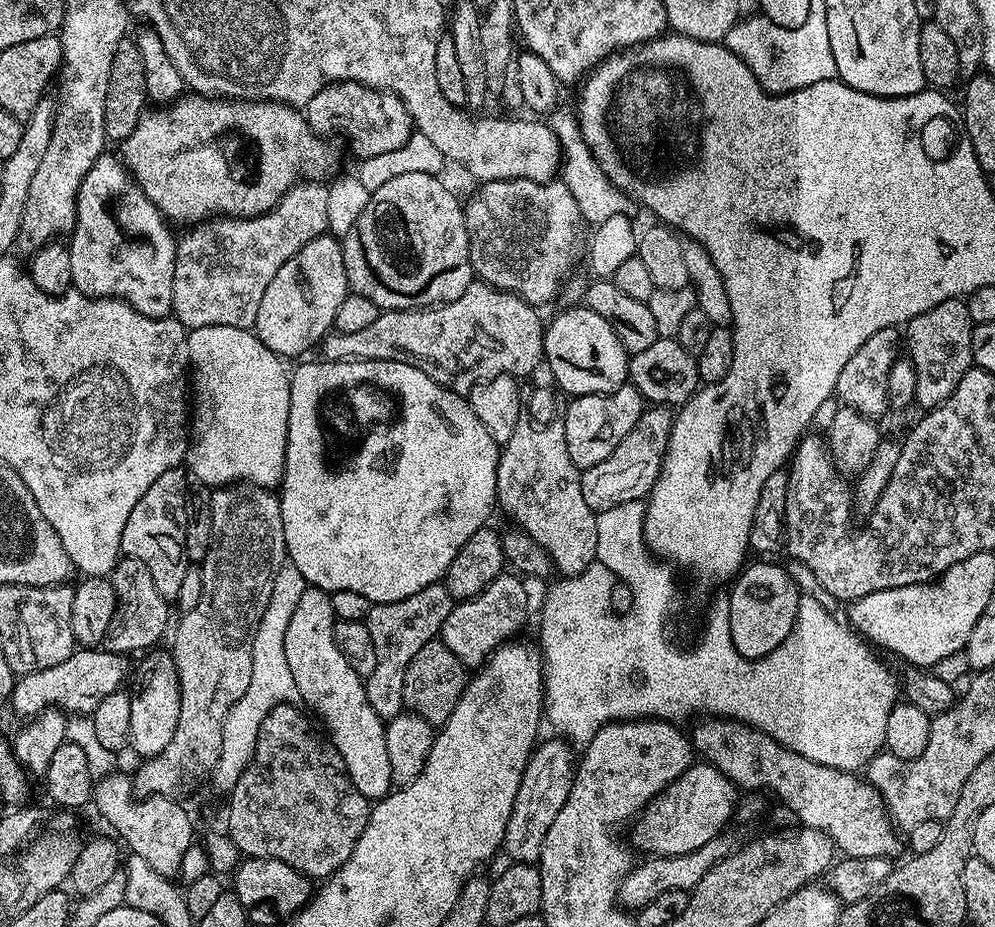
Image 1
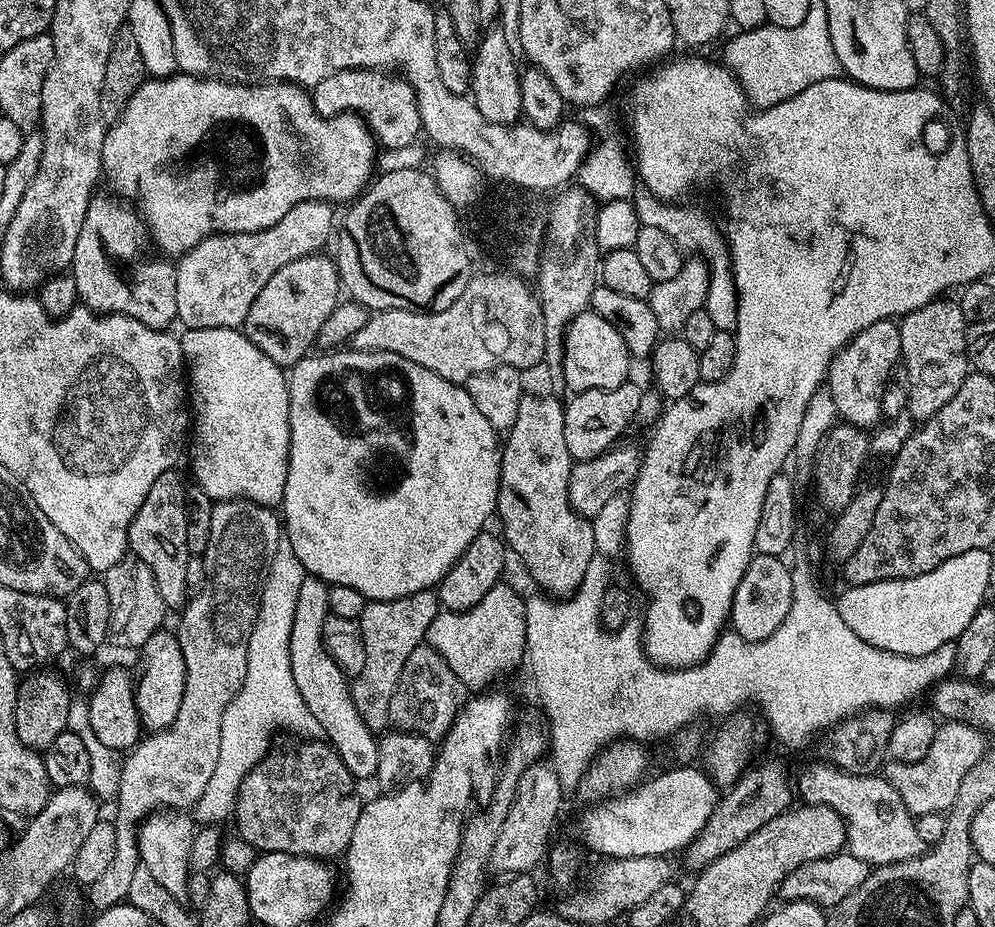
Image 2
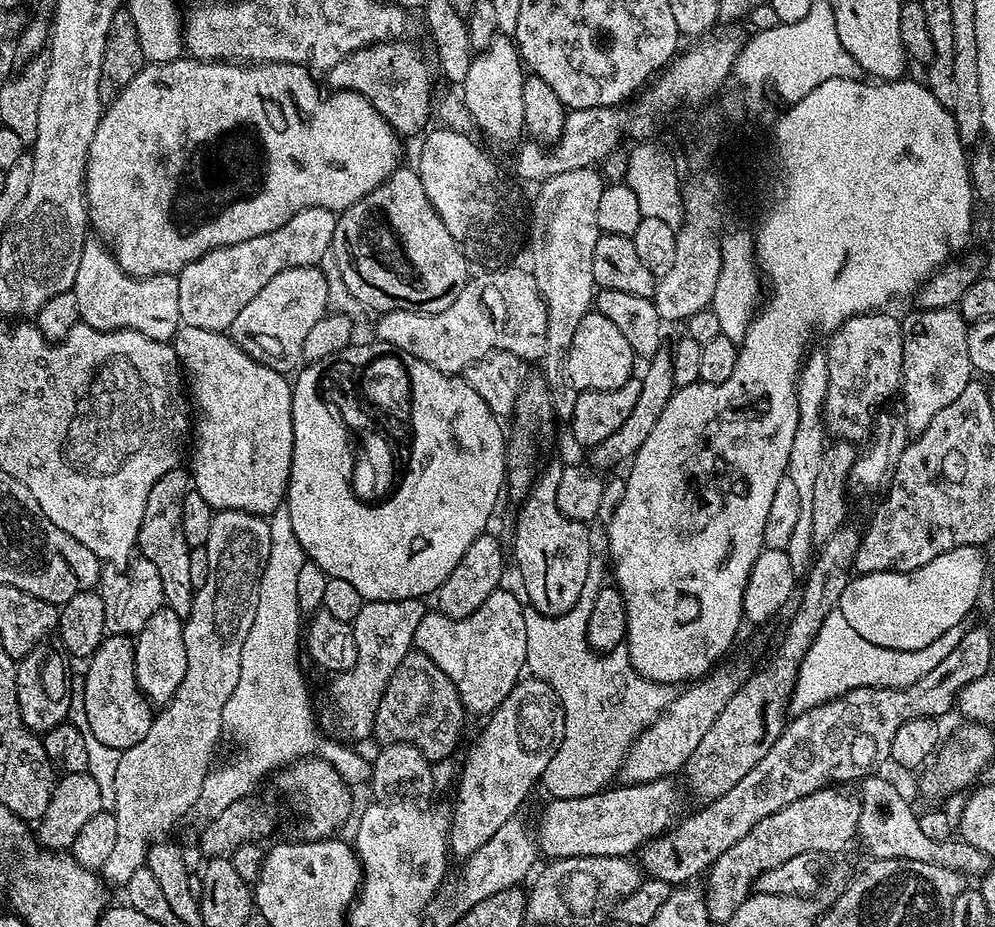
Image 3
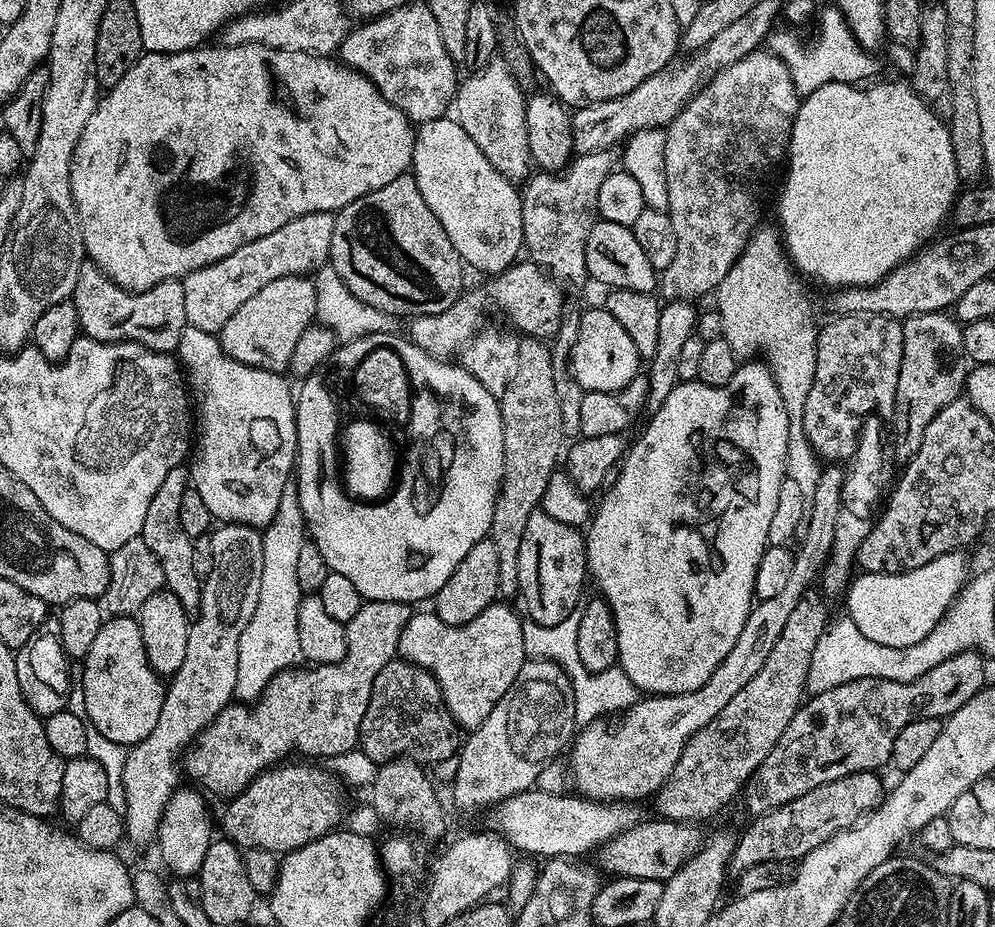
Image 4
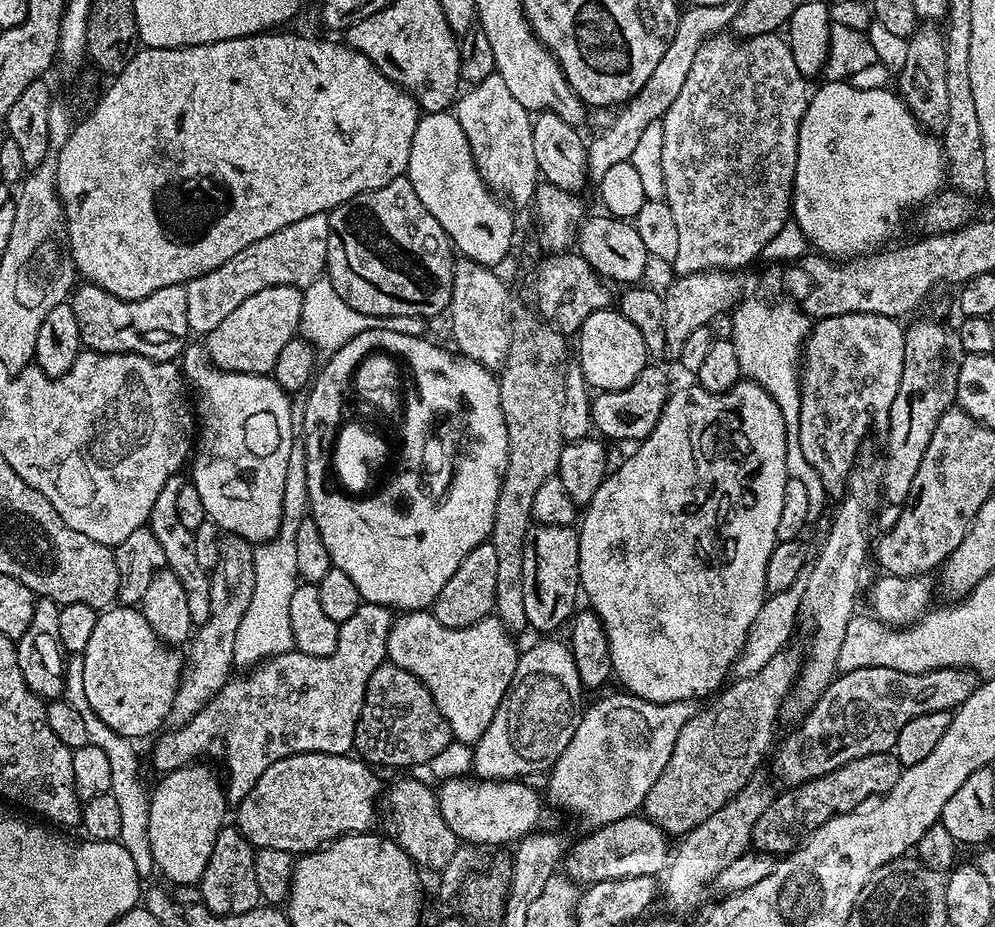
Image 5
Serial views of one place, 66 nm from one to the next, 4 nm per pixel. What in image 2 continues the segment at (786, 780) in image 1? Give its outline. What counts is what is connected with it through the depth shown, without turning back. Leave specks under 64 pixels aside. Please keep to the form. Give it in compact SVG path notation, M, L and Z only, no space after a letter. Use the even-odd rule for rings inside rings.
M823 763L812 764L800 777L795 777L794 788L804 804L830 806L830 810L834 810L841 816L844 820L846 851L854 854L854 858L862 858L862 862L870 866L902 863L924 855L926 845L922 838L918 838L916 817L910 810L906 810L906 802L902 802L898 790L894 790L894 786L890 786L890 782L884 779L883 775L864 776L868 774L845 772L843 768L835 767L831 763Z

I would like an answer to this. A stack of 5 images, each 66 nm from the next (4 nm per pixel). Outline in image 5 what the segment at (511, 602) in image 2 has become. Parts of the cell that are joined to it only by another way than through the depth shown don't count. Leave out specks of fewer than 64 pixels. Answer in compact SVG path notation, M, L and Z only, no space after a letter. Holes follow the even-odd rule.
M431 611L405 612L397 615L392 622L392 629L388 635L387 659L391 663L402 666L402 670L410 670L414 678L418 678L430 690L438 710L448 720L453 737L468 746L475 746L486 734L486 726L496 720L500 711L500 704L508 695L508 688L514 678L516 663L520 661L520 652L512 640L507 628L496 615L482 618L469 628L447 628L432 616Z

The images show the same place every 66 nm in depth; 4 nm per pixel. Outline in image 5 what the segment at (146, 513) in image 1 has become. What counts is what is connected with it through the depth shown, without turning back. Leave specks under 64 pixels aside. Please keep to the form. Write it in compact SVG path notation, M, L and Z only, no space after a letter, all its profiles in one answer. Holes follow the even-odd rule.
M177 474L172 476L162 486L158 499L154 501L154 510L150 510L150 518L147 527L154 534L158 546L162 546L162 554L166 561L167 571L178 574L178 582L182 582L183 588L186 589L186 603L190 606L190 618L193 625L199 626L210 618L210 574L202 570L198 562L196 551L194 551L194 534L182 526L181 520L178 519L178 493L186 483L183 475Z

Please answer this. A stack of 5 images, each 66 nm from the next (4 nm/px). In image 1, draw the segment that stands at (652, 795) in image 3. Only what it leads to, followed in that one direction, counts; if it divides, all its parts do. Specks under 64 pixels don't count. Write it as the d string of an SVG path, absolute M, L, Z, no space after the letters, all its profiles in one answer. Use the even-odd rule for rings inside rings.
M693 762L669 788L652 799L636 817L632 828L631 843L653 856L677 856L690 854L698 846L706 846L716 836L725 831L728 819L738 808L737 785L730 777L722 774L707 762Z

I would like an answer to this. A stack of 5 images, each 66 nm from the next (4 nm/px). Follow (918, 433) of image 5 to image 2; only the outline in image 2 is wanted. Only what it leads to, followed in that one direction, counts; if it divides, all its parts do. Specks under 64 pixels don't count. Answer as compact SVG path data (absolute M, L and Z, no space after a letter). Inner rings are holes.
M937 298L931 300L926 306L906 314L899 321L900 337L902 346L900 347L900 358L902 368L908 371L908 412L907 415L913 421L923 422L930 419L954 394L958 394L958 386L970 374L968 363L968 351L966 350L966 334L968 333L968 320L962 314L959 303L952 298Z

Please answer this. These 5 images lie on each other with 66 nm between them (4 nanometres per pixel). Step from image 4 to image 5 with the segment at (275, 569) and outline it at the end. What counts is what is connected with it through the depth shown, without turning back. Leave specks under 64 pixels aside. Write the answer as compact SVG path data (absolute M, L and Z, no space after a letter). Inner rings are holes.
M293 443L290 450L290 462L286 462L286 490L282 490L282 522L278 528L278 534L272 540L267 540L265 544L255 545L252 561L254 562L254 590L250 594L250 606L246 606L246 614L242 614L242 622L238 622L238 634L234 637L234 658L233 665L240 670L251 670L256 667L262 660L269 660L272 656L277 656L283 652L291 652L294 648L294 634L290 630L290 598L294 595L298 583L298 562L296 561L296 543L294 538L298 534L298 526L302 526L304 520L309 519L310 513L308 510L308 487L306 486L306 450L303 443Z

